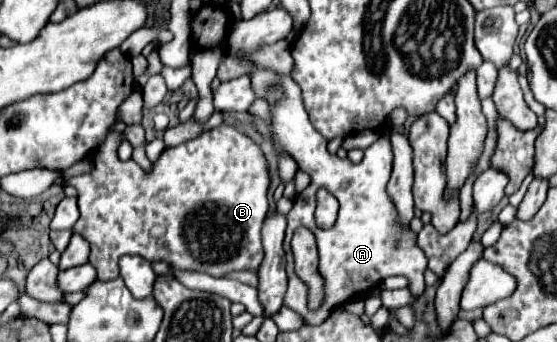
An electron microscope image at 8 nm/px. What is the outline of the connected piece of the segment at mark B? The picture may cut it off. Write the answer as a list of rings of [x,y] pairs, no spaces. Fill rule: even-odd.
[[[221,124],[179,146],[165,148],[151,174],[145,174],[133,158],[127,162],[117,158],[121,142],[120,134],[109,134],[97,150],[97,166],[91,174],[63,178],[65,186],[73,186],[79,192],[81,218],[73,232],[79,232],[91,244],[89,264],[97,270],[97,280],[117,278],[119,258],[125,254],[135,254],[149,262],[165,260],[177,268],[201,270],[211,276],[223,276],[233,270],[255,272],[259,268],[263,258],[261,226],[269,210],[267,192],[271,186],[269,164],[259,144],[237,132],[237,128]]]

